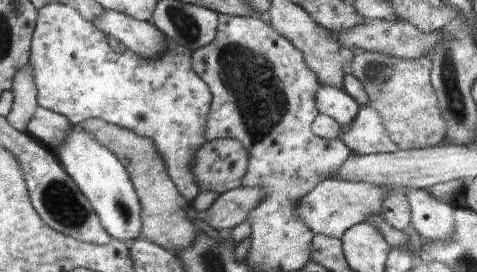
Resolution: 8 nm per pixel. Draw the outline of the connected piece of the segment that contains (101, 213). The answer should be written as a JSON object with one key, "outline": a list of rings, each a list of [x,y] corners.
{"outline":[[[70,125],[68,137],[62,141],[53,154],[57,157],[62,169],[69,173],[81,193],[88,199],[92,209],[104,230],[113,239],[129,243],[142,237],[142,219],[140,219],[140,203],[126,169],[122,163],[94,135],[80,126]]]}

